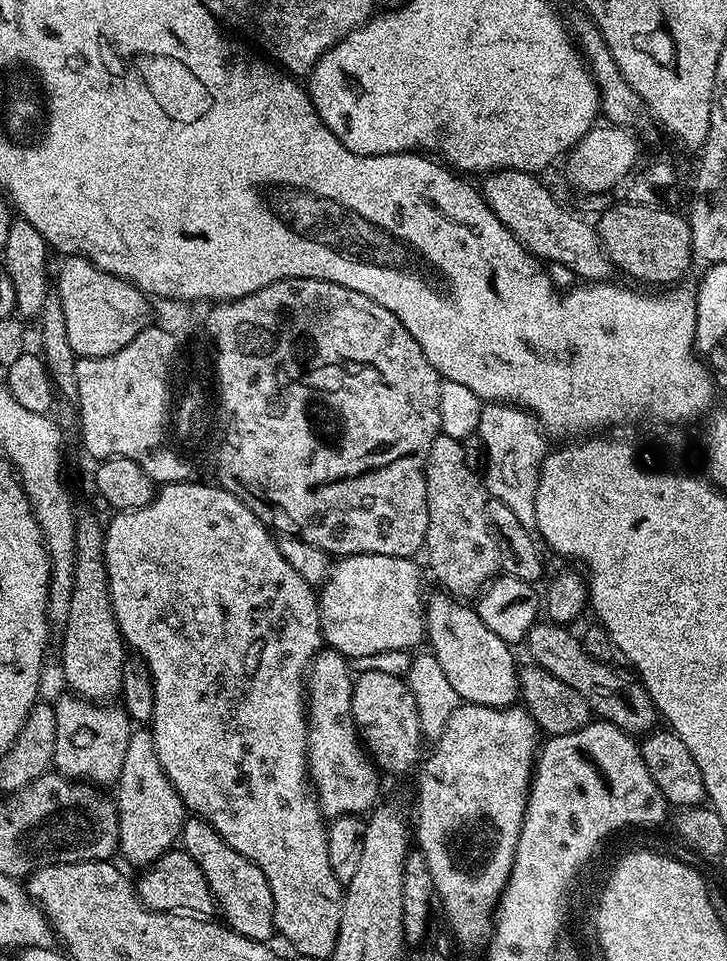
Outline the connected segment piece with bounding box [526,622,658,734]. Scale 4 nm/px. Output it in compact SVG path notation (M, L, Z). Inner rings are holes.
M537 622L533 624L526 637L531 663L542 666L558 682L572 686L589 704L591 711L599 719L618 726L629 734L647 734L657 727L658 713L656 704L643 684L633 673L614 668L611 663L592 660L584 652L579 635L567 632L569 629L560 623Z

